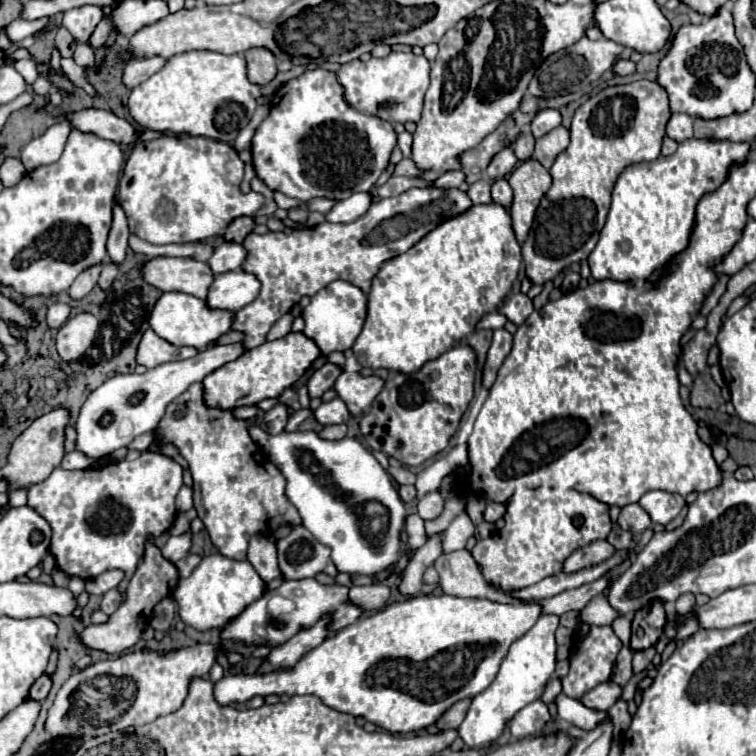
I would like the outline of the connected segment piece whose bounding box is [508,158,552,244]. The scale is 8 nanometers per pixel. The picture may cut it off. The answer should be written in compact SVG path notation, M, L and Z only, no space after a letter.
M530 158L512 170L508 182L514 190L514 200L510 206L512 230L516 234L516 240L522 244L532 226L534 212L540 204L540 198L552 184L552 176L538 160Z

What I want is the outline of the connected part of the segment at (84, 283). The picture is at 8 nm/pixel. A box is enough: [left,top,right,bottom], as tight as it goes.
[68,264,102,300]

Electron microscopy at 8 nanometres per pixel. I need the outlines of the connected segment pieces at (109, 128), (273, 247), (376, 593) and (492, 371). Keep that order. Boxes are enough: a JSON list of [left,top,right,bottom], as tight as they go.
[[66,108,136,144],[232,188,470,350],[350,584,390,612],[482,328,512,390]]

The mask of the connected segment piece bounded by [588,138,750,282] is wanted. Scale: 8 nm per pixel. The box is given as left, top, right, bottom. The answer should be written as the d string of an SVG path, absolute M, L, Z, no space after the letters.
M690 138L670 156L630 164L616 180L608 220L596 248L588 256L596 280L646 280L656 268L680 254L690 242L696 206L702 196L718 190L730 170L748 160L750 142Z

